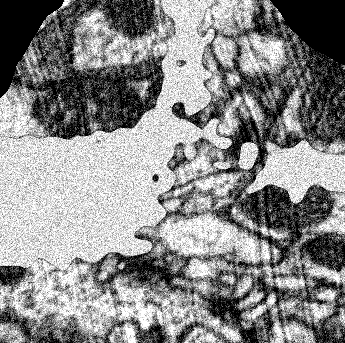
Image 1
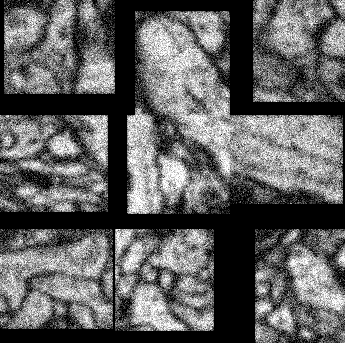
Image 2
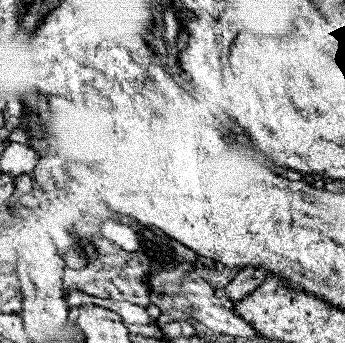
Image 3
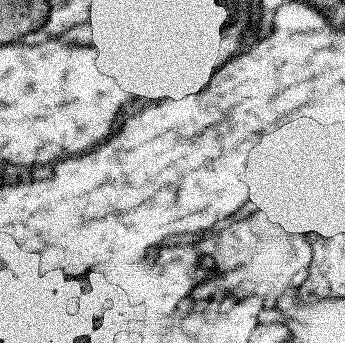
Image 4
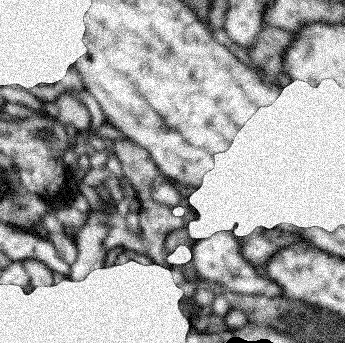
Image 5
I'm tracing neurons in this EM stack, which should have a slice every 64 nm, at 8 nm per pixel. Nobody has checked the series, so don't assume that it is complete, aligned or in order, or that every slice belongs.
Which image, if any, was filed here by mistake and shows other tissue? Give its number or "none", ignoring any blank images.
1

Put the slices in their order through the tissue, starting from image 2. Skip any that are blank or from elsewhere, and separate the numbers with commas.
2, 3, 5, 4

